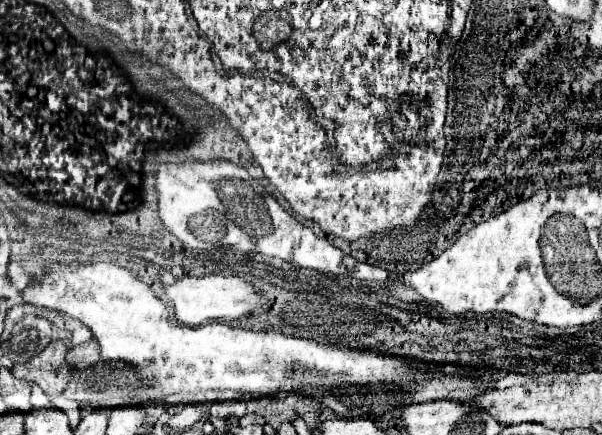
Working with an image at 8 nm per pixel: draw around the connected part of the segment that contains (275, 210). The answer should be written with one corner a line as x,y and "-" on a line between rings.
208,161
186,165
158,165
156,191
160,199
160,219
166,229
190,249
220,249
228,247
242,253
262,253
290,261
298,267
316,269
322,273
348,275
358,273
358,263
314,235
312,229
296,221
284,211
278,201
258,185
244,167
232,161

